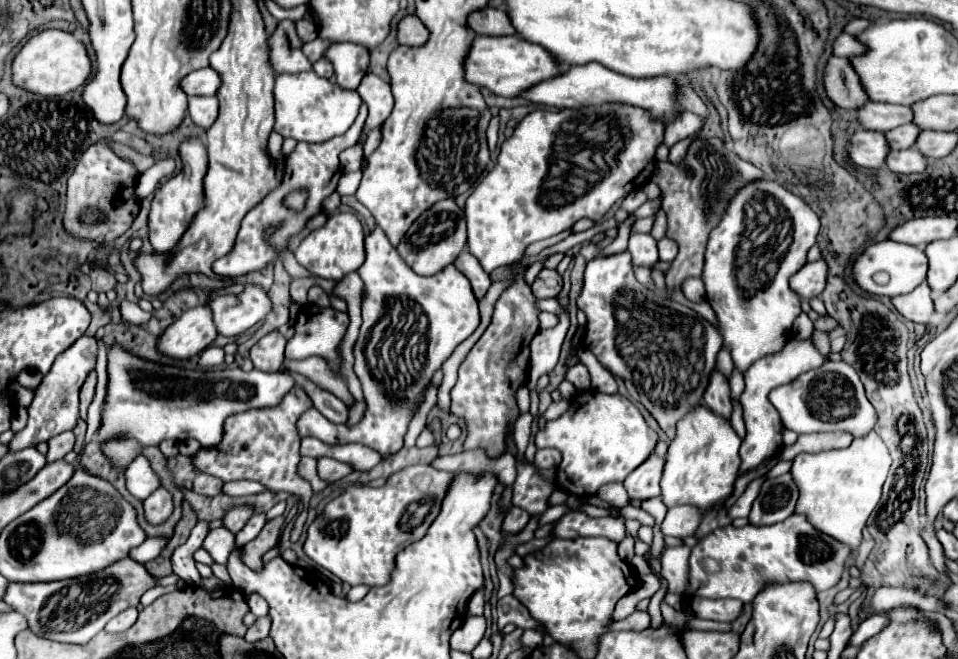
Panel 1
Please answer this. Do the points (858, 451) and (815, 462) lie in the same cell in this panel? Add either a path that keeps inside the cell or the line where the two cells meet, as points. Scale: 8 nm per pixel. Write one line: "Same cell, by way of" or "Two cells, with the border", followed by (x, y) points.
Same cell, by way of (837, 462)

